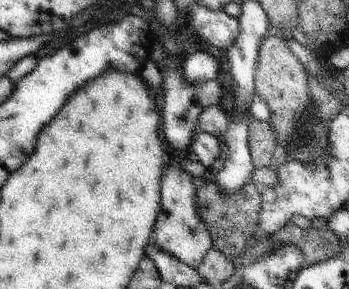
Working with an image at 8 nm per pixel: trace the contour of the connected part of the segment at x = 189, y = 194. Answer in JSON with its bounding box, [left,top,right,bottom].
[152,155,212,269]

